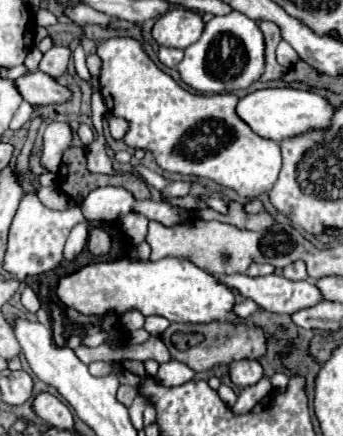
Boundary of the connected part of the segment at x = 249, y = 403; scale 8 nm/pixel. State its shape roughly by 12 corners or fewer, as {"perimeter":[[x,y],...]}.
{"perimeter":[[263,377],[257,385],[239,391],[233,415],[251,411],[265,395],[271,383]]}

